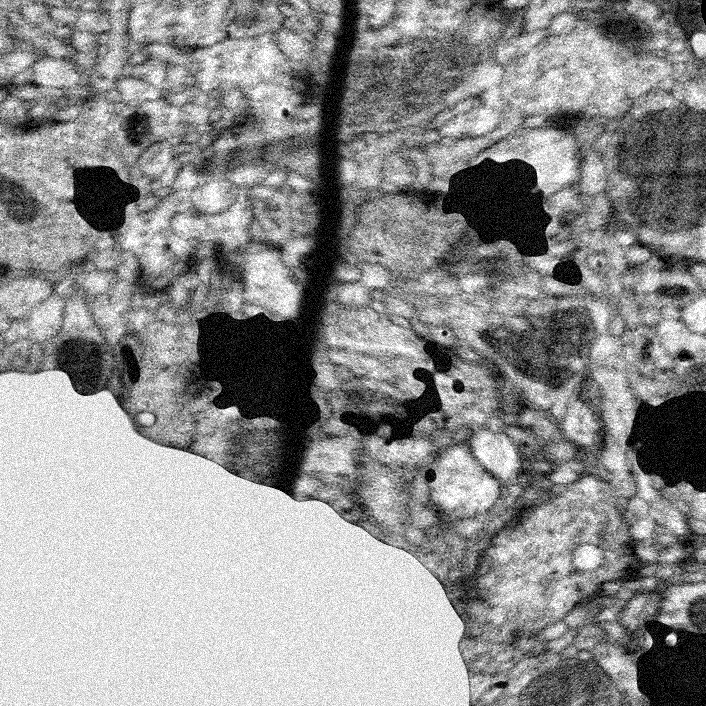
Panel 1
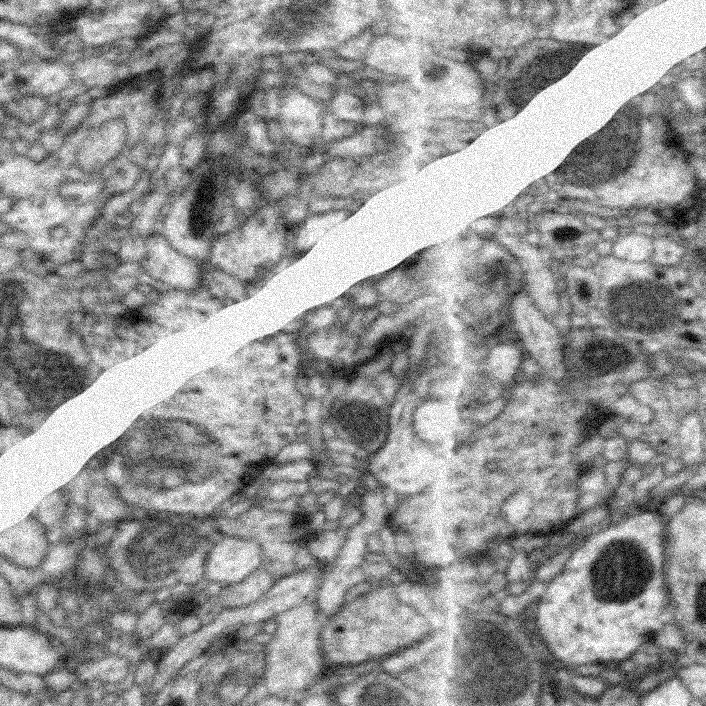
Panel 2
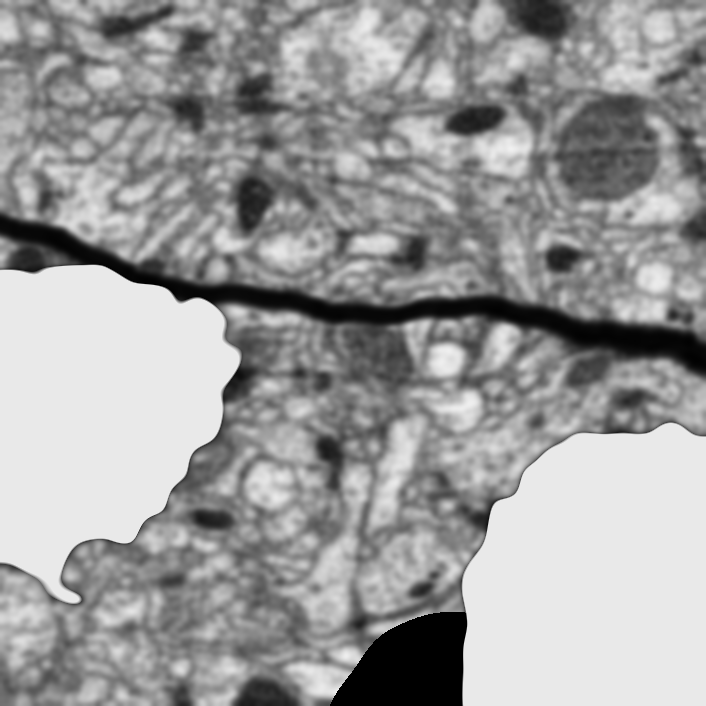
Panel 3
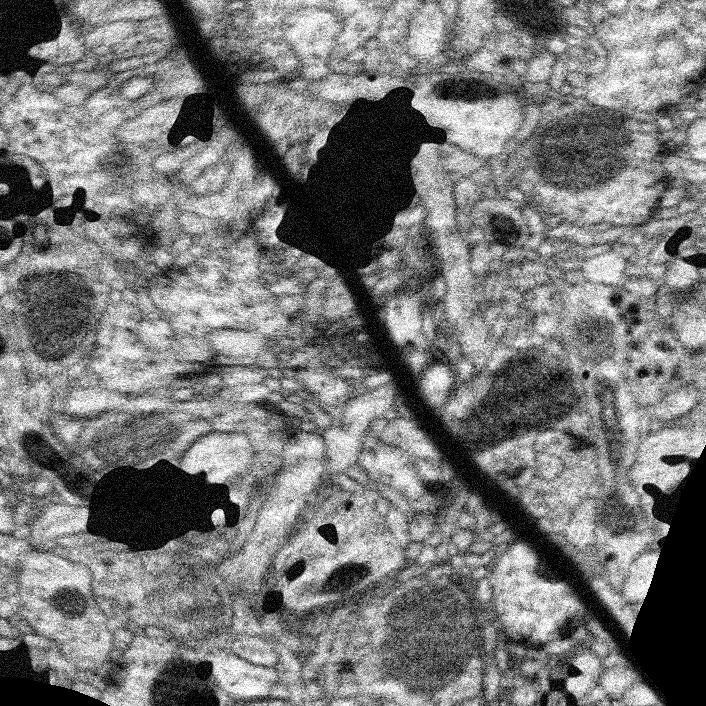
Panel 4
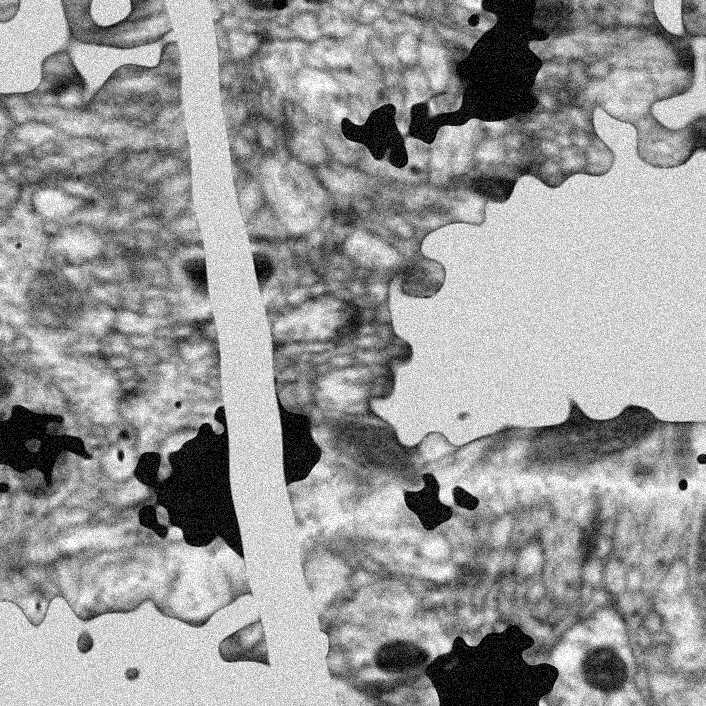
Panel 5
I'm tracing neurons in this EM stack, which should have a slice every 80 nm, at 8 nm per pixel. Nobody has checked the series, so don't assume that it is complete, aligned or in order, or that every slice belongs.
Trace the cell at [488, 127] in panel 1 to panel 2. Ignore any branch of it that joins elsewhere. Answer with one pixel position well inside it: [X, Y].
[390, 56]

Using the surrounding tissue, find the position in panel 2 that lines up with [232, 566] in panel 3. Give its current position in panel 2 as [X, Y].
[197, 643]

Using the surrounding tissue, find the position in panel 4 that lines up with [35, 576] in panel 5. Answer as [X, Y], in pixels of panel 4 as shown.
[41, 437]

